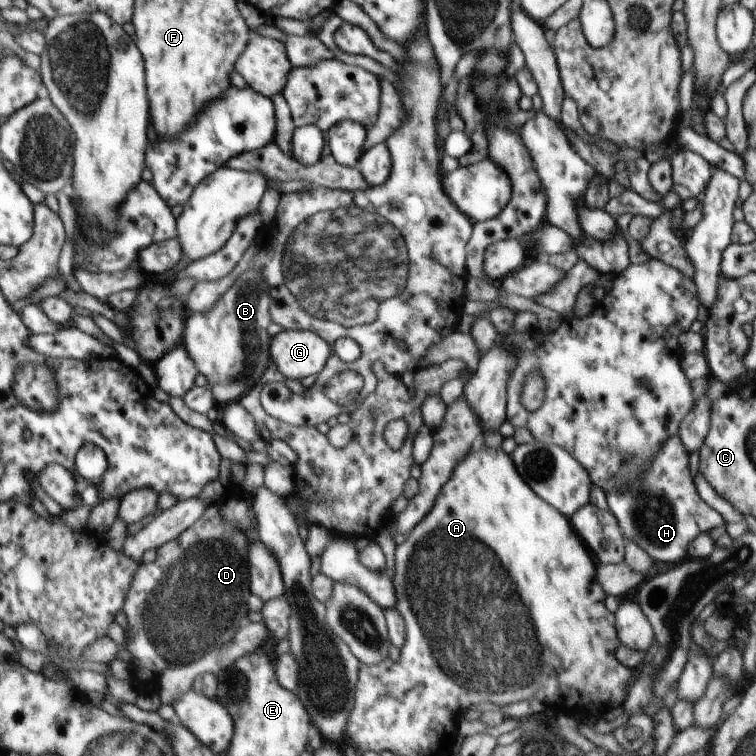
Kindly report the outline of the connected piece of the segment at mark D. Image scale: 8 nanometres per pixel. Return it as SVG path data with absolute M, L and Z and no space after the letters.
M209 504L206 512L194 523L188 530L181 532L177 538L166 542L156 550L156 558L150 562L142 562L139 564L137 573L134 574L133 582L130 582L128 597L125 599L124 612L127 616L129 630L126 631L128 639L126 640L126 648L132 655L132 664L138 669L134 676L142 681L150 681L157 678L159 674L167 670L170 666L185 666L192 662L198 662L200 658L216 648L220 648L223 644L234 638L234 634L241 627L240 620L246 616L246 598L251 595L250 580L248 572L248 544L250 544L251 535L246 530L238 530L234 524L226 522L220 516L220 505Z

